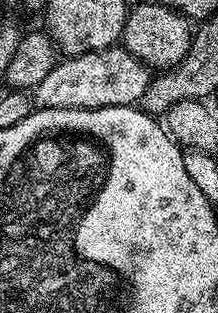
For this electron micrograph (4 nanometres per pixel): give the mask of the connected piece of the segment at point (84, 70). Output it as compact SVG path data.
M114 45L107 49L62 58L55 65L55 69L51 69L51 73L47 73L47 77L43 77L43 81L39 81L39 85L33 88L31 98L38 108L47 109L131 107L140 104L143 93L149 88L150 78L150 68L139 62L130 51L126 51L124 46Z

